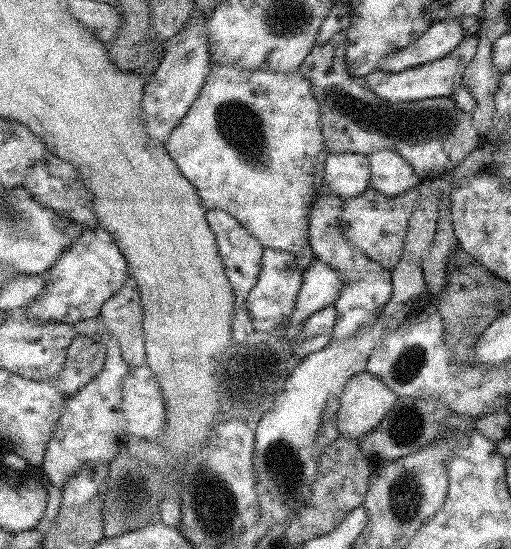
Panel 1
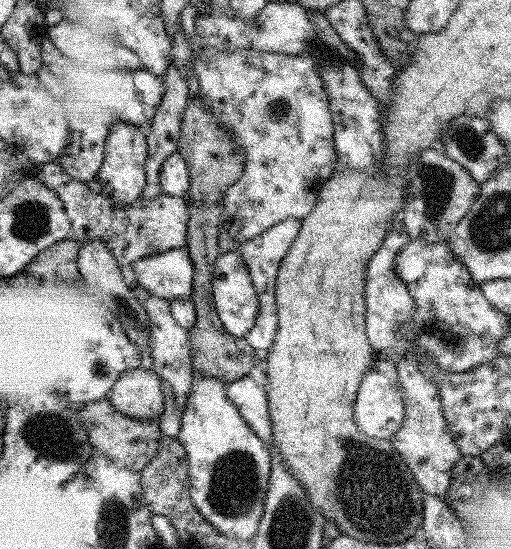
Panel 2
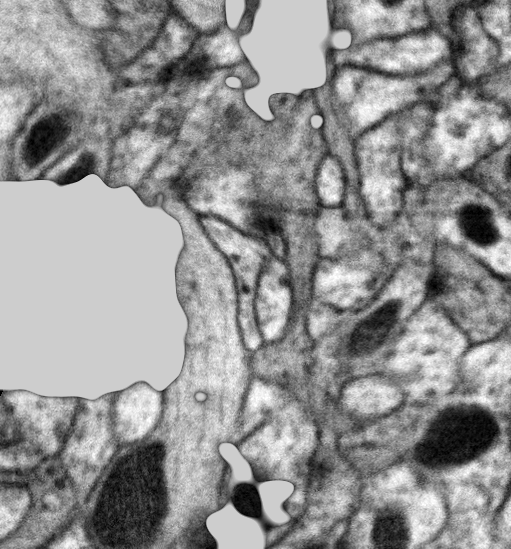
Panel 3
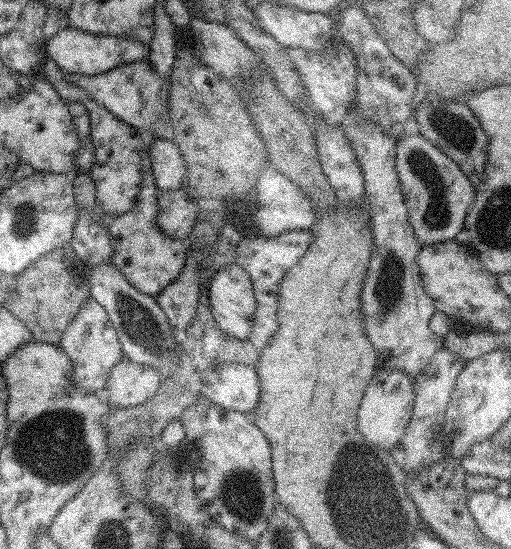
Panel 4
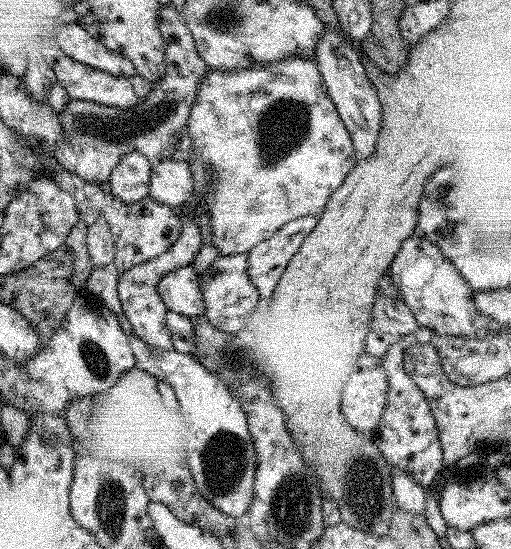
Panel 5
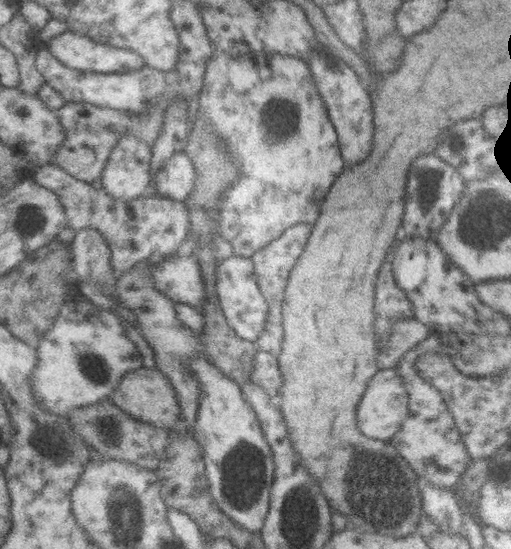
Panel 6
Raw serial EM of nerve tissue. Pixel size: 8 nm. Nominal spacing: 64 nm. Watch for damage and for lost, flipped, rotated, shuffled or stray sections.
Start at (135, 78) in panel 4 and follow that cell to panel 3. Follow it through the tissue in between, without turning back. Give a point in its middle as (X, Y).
(359, 98)

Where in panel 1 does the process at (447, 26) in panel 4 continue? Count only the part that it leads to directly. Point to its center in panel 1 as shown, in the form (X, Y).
(105, 20)

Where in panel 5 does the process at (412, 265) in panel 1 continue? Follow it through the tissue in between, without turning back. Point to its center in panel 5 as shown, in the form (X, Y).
(102, 284)

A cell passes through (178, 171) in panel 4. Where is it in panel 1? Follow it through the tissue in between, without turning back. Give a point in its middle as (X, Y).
(349, 175)

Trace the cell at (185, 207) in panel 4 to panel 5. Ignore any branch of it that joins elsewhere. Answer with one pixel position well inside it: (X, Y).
(140, 232)

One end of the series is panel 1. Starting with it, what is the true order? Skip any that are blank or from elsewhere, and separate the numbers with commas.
1, 5, 6, 2, 3, 4

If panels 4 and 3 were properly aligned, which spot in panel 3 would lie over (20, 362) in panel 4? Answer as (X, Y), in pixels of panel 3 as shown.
(509, 359)

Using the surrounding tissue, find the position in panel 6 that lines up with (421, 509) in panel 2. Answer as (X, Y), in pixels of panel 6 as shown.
(424, 505)

